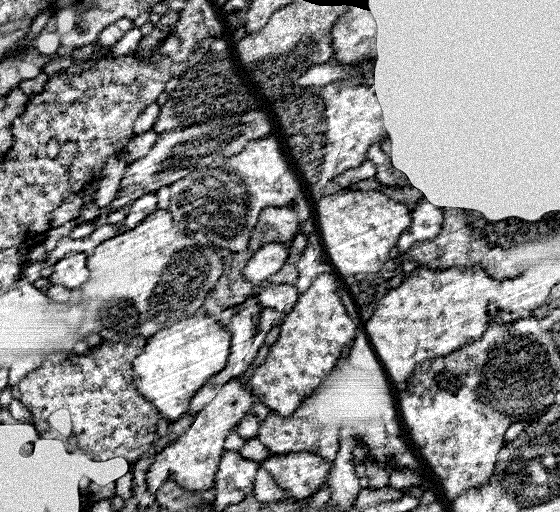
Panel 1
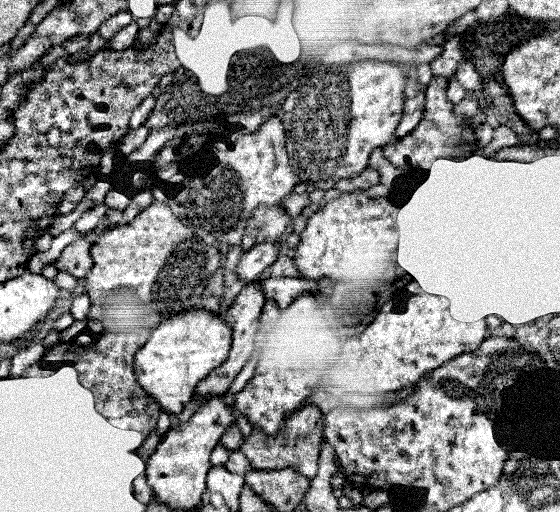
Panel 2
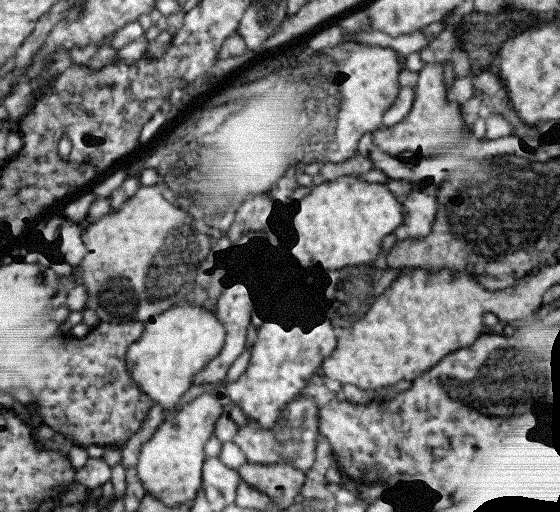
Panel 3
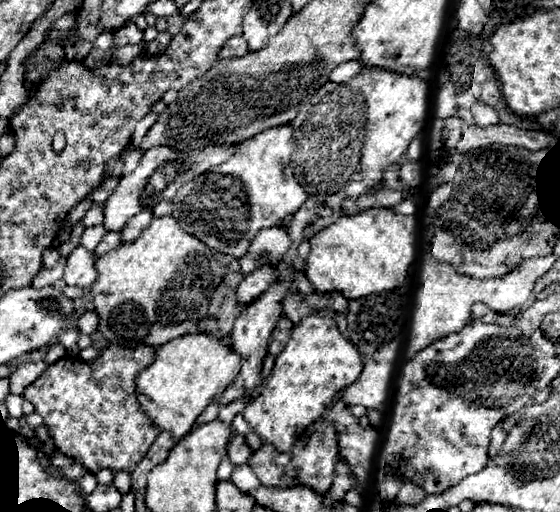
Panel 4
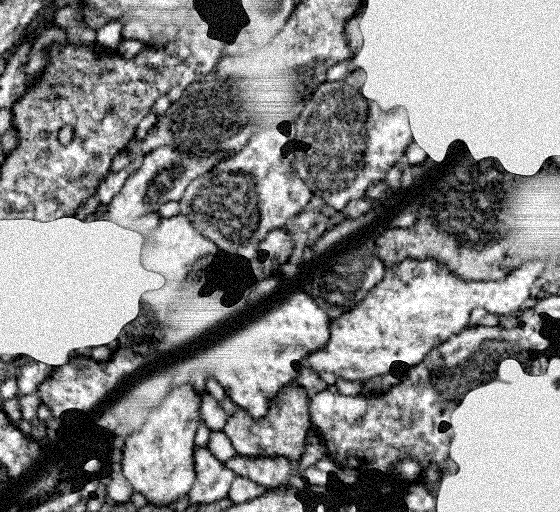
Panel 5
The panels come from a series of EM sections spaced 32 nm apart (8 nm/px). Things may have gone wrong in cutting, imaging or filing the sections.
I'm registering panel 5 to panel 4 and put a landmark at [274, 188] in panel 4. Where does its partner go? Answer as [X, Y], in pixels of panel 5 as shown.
[282, 187]

